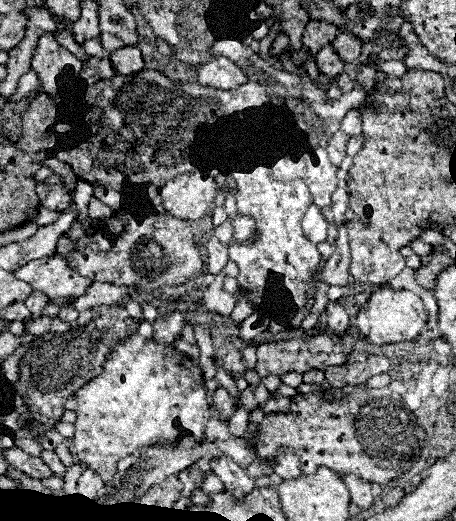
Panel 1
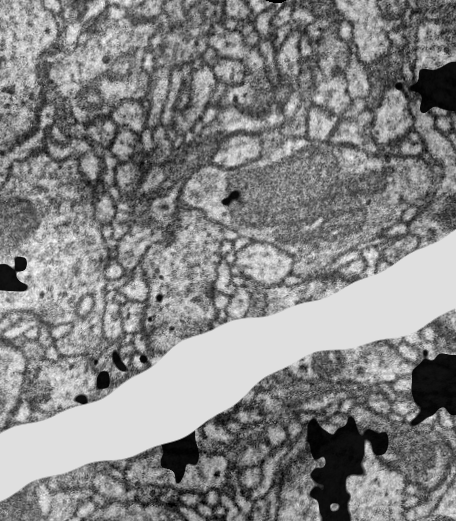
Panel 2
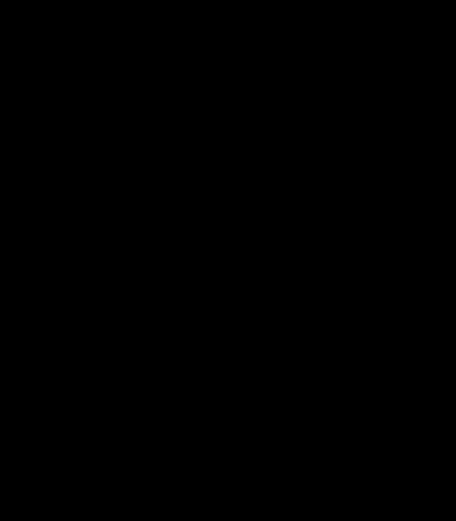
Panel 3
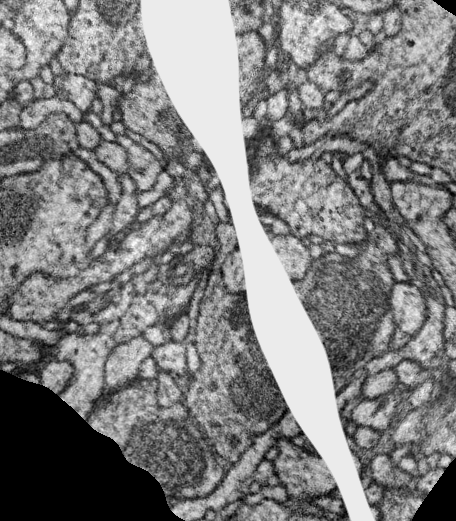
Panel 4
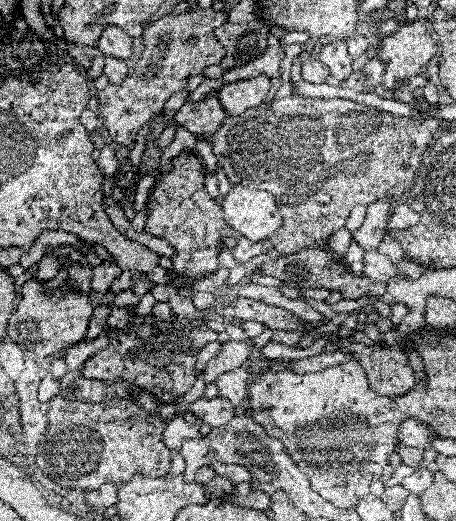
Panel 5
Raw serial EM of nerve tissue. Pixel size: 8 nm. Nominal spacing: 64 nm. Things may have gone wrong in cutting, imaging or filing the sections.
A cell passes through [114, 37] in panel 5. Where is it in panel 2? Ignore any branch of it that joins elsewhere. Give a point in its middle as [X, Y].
[130, 113]

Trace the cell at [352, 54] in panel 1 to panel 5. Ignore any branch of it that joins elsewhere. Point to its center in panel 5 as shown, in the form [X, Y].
[89, 57]

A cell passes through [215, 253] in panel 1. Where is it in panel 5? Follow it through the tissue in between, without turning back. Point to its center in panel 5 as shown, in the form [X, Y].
[246, 250]

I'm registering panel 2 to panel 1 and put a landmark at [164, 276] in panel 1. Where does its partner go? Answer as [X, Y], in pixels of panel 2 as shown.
[311, 385]

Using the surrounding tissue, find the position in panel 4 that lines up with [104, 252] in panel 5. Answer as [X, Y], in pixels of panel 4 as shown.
[331, 114]

